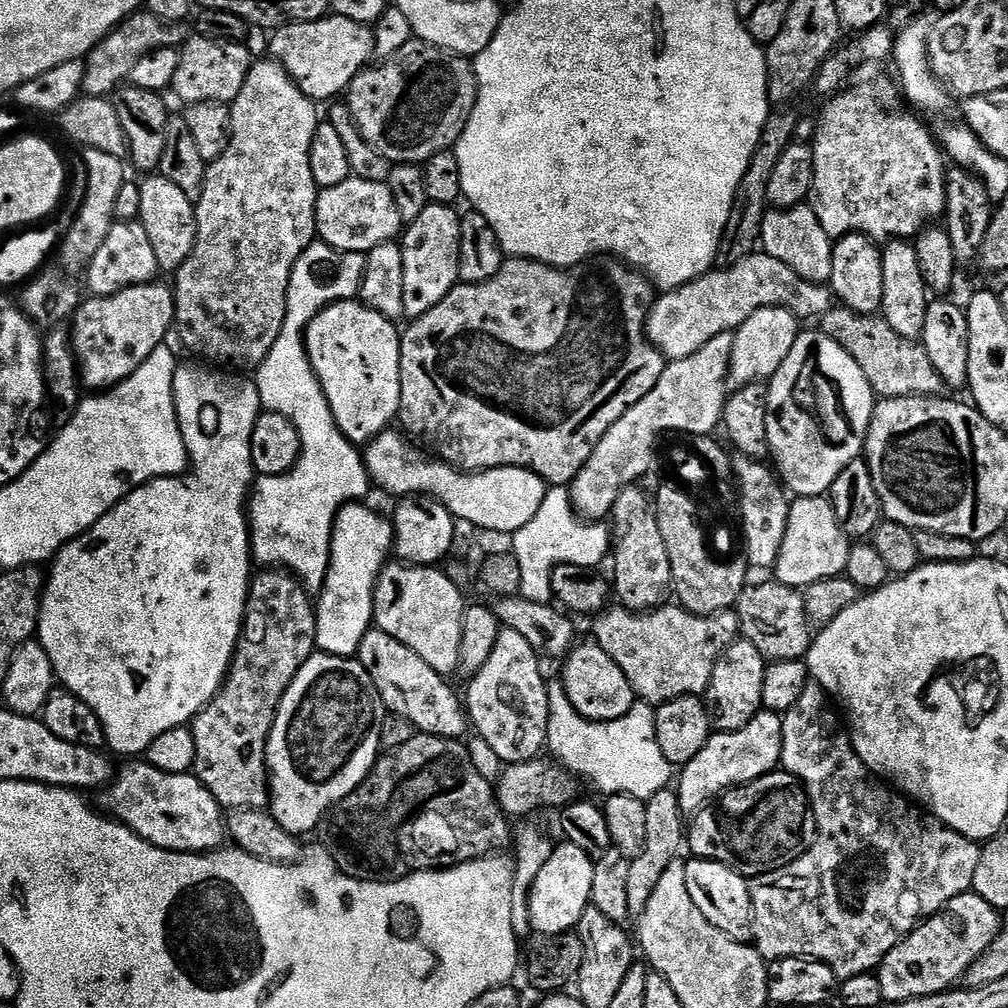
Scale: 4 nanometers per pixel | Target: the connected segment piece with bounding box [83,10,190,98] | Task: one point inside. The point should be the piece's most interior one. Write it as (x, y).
(110, 63)

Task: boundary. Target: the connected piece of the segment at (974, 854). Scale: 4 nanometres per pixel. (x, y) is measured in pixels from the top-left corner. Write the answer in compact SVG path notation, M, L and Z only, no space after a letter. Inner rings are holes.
M810 682L806 686L806 690L802 690L802 698L798 698L798 702L794 702L794 706L790 706L790 710L783 713L784 725L782 726L780 764L783 771L799 778L800 783L808 791L808 802L812 805L812 814L816 826L816 839L797 860L790 862L790 866L755 877L751 881L750 887L752 890L754 947L764 957L765 961L775 962L791 956L798 956L805 960L821 960L823 964L830 966L830 970L834 970L837 978L846 982L851 976L860 976L863 972L872 972L879 969L881 962L886 958L886 954L890 954L890 950L894 950L898 938L910 935L929 916L941 912L950 902L950 898L958 898L958 894L972 891L974 870L978 870L978 862L980 861L981 845L977 841L958 834L953 828L947 828L938 817L932 815L931 811L917 806L913 801L901 795L899 791L889 787L887 783L873 778L868 771L868 767L862 762L862 758L858 758L858 754L852 745L851 735L836 736L836 731L842 728L842 720L838 712L838 717L836 717L835 711L837 712L837 709L830 703L830 697L824 691L824 687L815 682Z

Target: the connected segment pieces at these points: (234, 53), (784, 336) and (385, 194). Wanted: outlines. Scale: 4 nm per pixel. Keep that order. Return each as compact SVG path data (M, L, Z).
M193 35L180 48L178 70L174 73L171 91L184 106L214 102L231 105L238 98L242 86L246 82L246 74L252 69L254 57L250 55L243 43L231 40L211 40Z
M767 308L758 310L758 314L750 314L750 318L746 318L746 322L742 322L742 326L734 333L734 350L730 354L727 387L735 390L771 381L778 366L786 362L786 354L794 350L794 342L801 331L801 321L785 308Z
M352 176L346 182L338 182L338 186L323 189L316 197L316 235L334 250L367 254L374 246L395 241L401 232L402 221L398 208L394 206L394 196L385 182L370 182Z

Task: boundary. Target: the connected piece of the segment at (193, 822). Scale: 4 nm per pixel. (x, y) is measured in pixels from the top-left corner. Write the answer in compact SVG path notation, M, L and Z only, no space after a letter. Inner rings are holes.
M128 762L125 768L117 771L115 780L103 793L104 804L115 819L124 824L134 834L138 834L146 842L171 852L214 852L223 849L226 844L226 812L220 803L202 786L200 779L192 772L182 774L166 774L147 762Z

